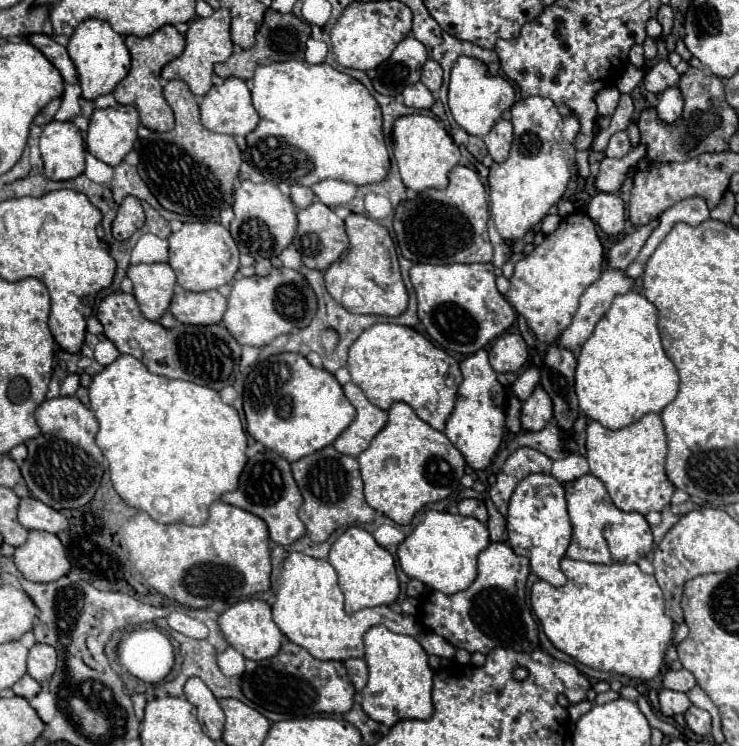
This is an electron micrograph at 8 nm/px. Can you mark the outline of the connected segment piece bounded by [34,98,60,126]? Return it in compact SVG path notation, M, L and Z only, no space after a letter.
M56 98L56 100L52 100L36 118L34 118L34 124L38 124L38 126L44 126L44 124L48 124L50 120L54 120L54 114L56 114L56 110L58 110L58 106L60 106L60 100Z

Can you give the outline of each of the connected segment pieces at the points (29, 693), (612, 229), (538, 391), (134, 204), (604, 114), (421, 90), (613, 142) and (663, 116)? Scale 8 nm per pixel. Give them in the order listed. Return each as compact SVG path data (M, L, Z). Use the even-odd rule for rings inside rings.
M28 674L22 676L22 678L12 686L14 694L16 694L16 696L22 696L22 698L26 698L26 700L34 698L34 696L40 692L40 688L42 688L40 682L36 682L34 678L30 678Z
M596 192L588 202L588 216L608 235L616 236L624 228L626 205L620 196L608 192Z
M538 384L530 398L522 404L522 428L524 430L542 430L552 418L552 400L546 390Z
M126 196L112 222L112 234L116 240L128 240L138 228L144 226L144 210L138 198Z
M608 86L608 88L602 88L598 94L596 94L596 104L598 104L598 116L600 118L610 118L616 110L620 102L620 90L616 86Z
M422 82L408 86L408 88L402 92L402 98L404 98L404 104L406 104L406 106L420 108L420 110L432 108L432 104L434 104L432 92L430 92Z
M616 132L612 138L610 138L610 144L606 148L606 156L608 158L622 158L626 156L628 152L632 150L630 146L630 138L626 132Z
M668 88L668 90L660 96L660 100L658 100L658 104L656 104L658 118L660 118L662 122L666 122L666 124L672 124L672 122L676 122L676 120L680 118L682 106L684 106L684 102L682 102L680 90L678 90L678 88Z

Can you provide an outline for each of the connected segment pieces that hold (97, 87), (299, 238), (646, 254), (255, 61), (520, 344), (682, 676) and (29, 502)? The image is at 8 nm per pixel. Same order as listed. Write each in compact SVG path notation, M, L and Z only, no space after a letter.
M84 20L78 24L68 42L68 54L78 70L82 98L96 100L102 94L110 94L114 86L128 74L130 70L130 54L124 44L124 38L112 30L112 26L104 20Z
M314 202L304 210L298 210L298 232L294 238L296 250L302 254L302 262L308 268L324 272L348 250L348 236L344 230L344 220L340 220L332 208L322 202Z
M692 196L692 198L686 198L686 200L678 202L678 204L674 204L672 208L668 208L668 210L658 218L658 220L660 220L660 226L652 232L652 236L648 238L648 242L646 242L644 248L640 250L638 262L644 264L644 262L652 256L652 252L656 250L656 246L664 240L664 236L672 230L674 224L686 222L686 224L696 226L696 224L700 224L700 222L704 222L704 220L708 220L708 218L710 218L708 204L706 204L706 200L700 198L700 196Z
M272 8L266 10L264 14L264 22L256 34L256 46L252 46L250 50L242 50L242 52L234 52L234 56L222 64L216 66L216 74L220 78L240 78L240 80L250 80L252 78L252 66L256 68L262 62L286 62L286 60L304 60L304 52L306 52L306 42L310 38L310 24L306 24L304 20L296 18L294 14L282 14L282 12L274 12Z
M502 334L492 344L490 364L496 372L518 372L528 361L528 348L520 334Z
M686 668L674 672L674 670L668 670L664 674L664 682L662 682L664 688L668 690L674 690L674 692L690 692L694 686L696 686L696 680L692 676L692 672L688 672Z
M22 498L18 508L18 520L28 530L42 530L50 534L60 534L68 530L68 520L60 512L42 504L34 498Z

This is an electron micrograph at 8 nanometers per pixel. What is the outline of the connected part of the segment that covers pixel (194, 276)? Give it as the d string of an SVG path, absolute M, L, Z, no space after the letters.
M196 220L186 222L182 230L174 232L168 238L170 244L170 266L176 272L176 280L184 290L204 292L216 290L224 284L230 284L240 268L238 246L232 240L232 234L218 222Z

